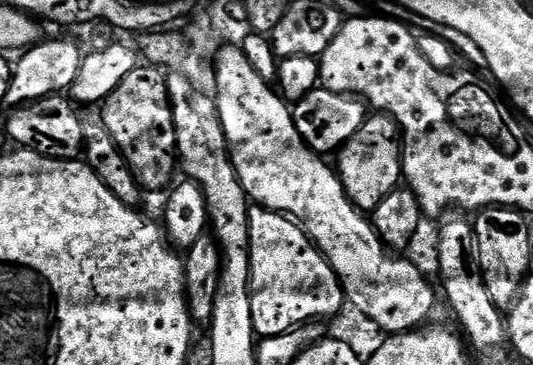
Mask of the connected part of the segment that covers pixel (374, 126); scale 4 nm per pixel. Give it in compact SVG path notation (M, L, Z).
M371 114L364 120L361 130L349 138L349 142L344 144L337 153L337 171L340 180L343 181L343 188L347 192L347 197L355 203L364 214L374 212L375 208L395 188L400 187L403 180L403 149L401 147L401 133L399 125L395 123L392 116L386 114Z

